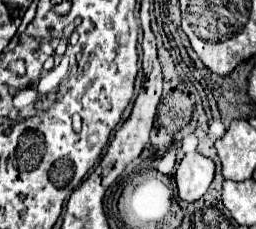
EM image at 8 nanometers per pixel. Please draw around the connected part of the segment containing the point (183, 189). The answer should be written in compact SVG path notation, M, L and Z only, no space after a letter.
M198 152L186 154L180 160L178 172L176 172L178 198L182 198L186 202L194 202L194 200L202 198L214 180L214 170L216 170L214 160L202 156Z

